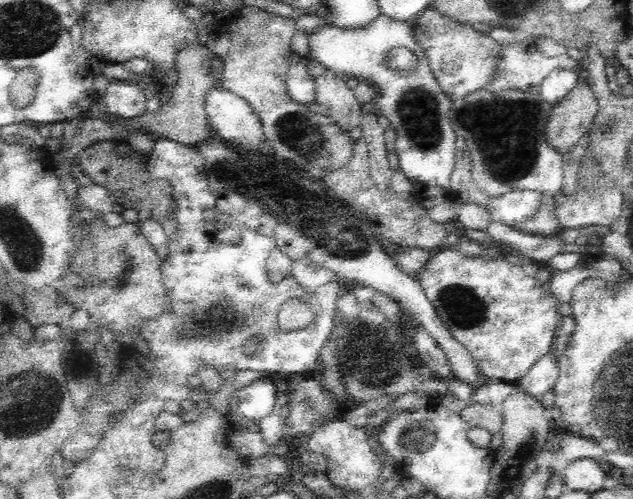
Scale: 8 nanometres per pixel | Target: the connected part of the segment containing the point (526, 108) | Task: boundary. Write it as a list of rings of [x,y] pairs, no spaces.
[[[485,87],[453,100],[448,117],[457,136],[471,140],[465,142],[465,151],[470,155],[472,181],[483,194],[501,196],[514,190],[532,190],[549,193],[555,198],[561,195],[564,162],[562,155],[547,143],[545,136],[545,126],[552,108],[553,105],[545,102],[539,92],[517,88],[493,92]]]

